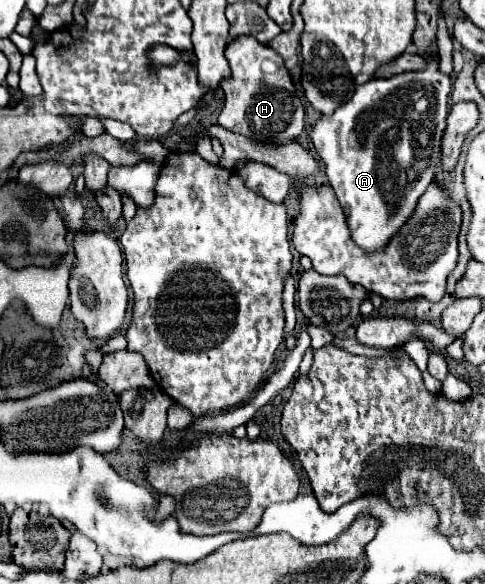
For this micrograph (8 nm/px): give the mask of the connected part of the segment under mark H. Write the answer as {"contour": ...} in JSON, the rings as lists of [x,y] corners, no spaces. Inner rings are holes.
{"contour":[[[242,37],[226,47],[226,59],[232,69],[232,79],[222,83],[224,109],[218,125],[226,131],[244,135],[256,143],[290,143],[304,129],[304,105],[296,97],[294,83],[278,53],[258,43],[256,39]]]}

